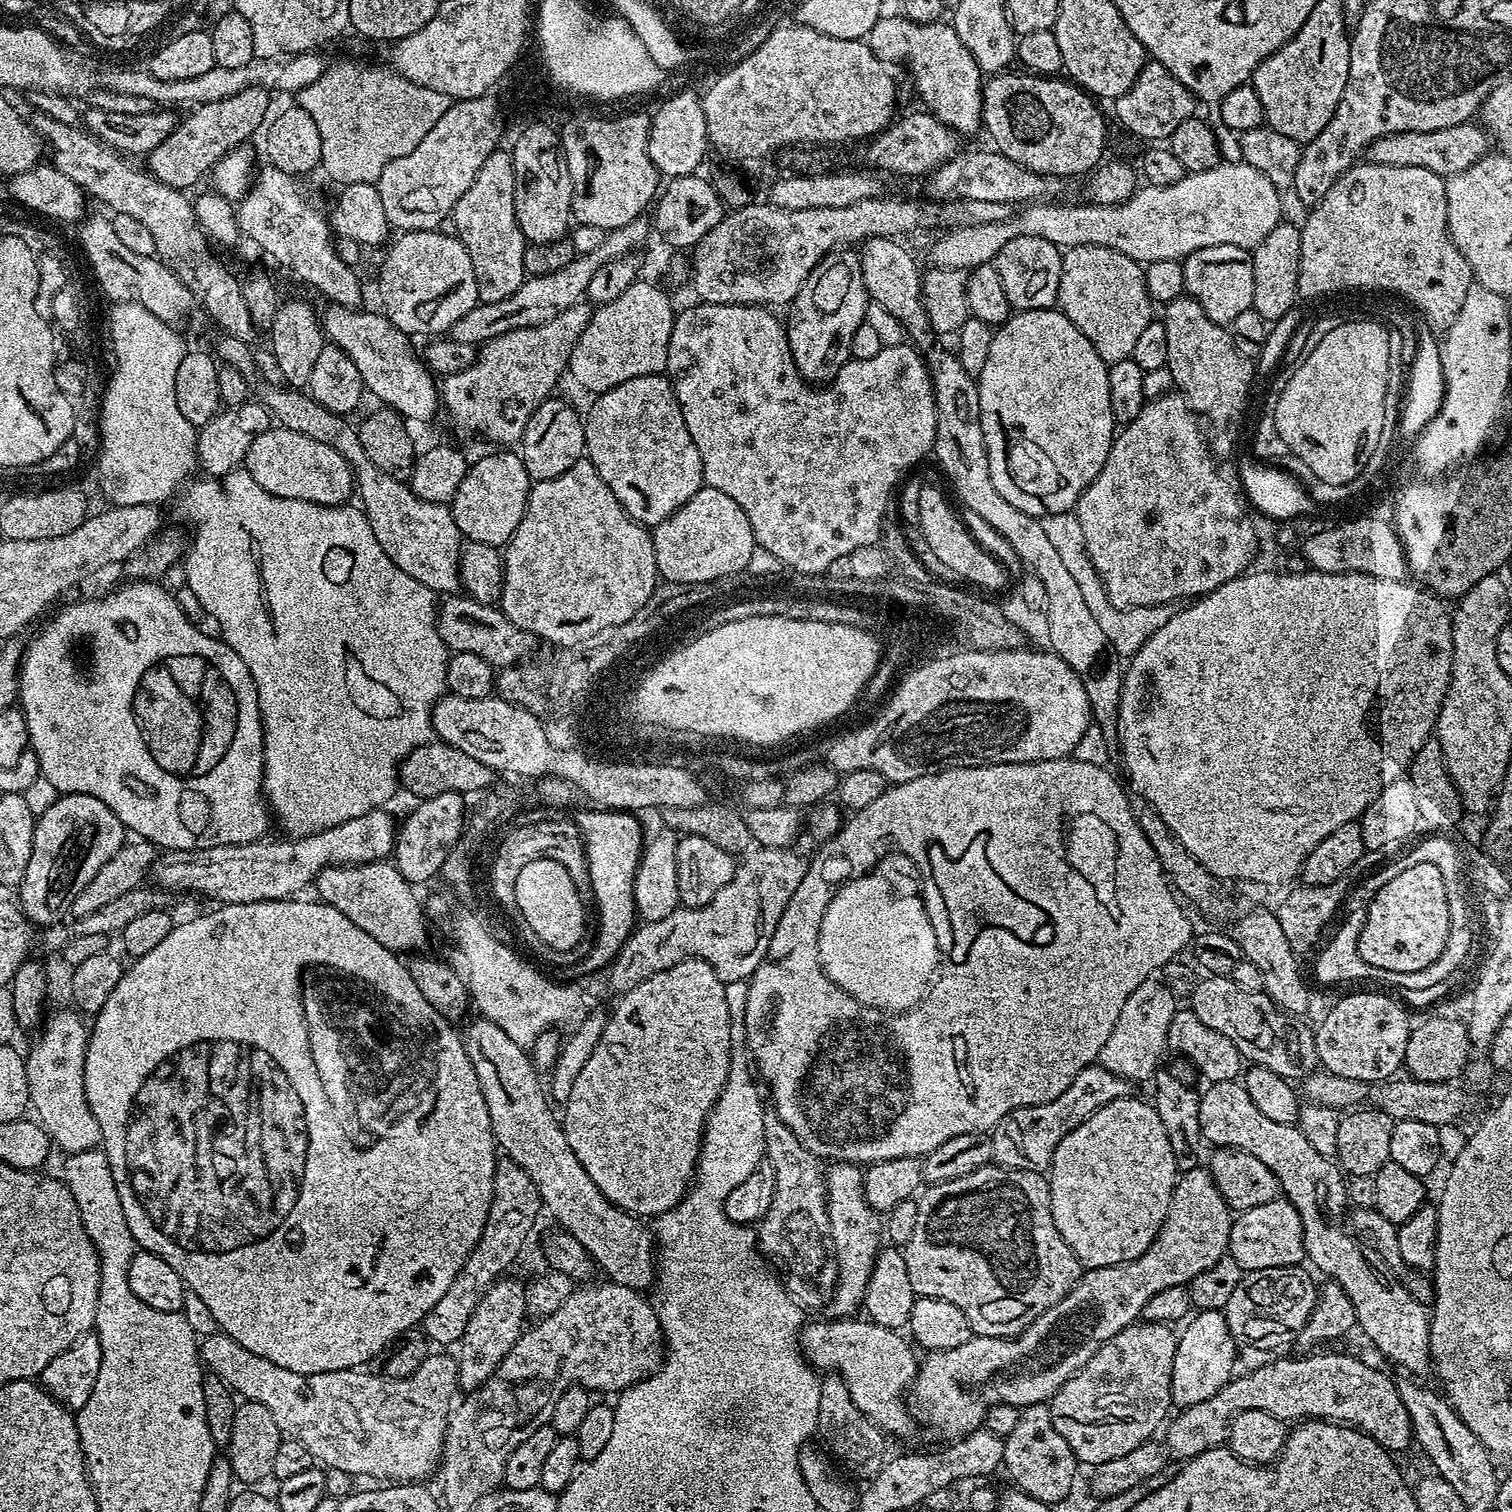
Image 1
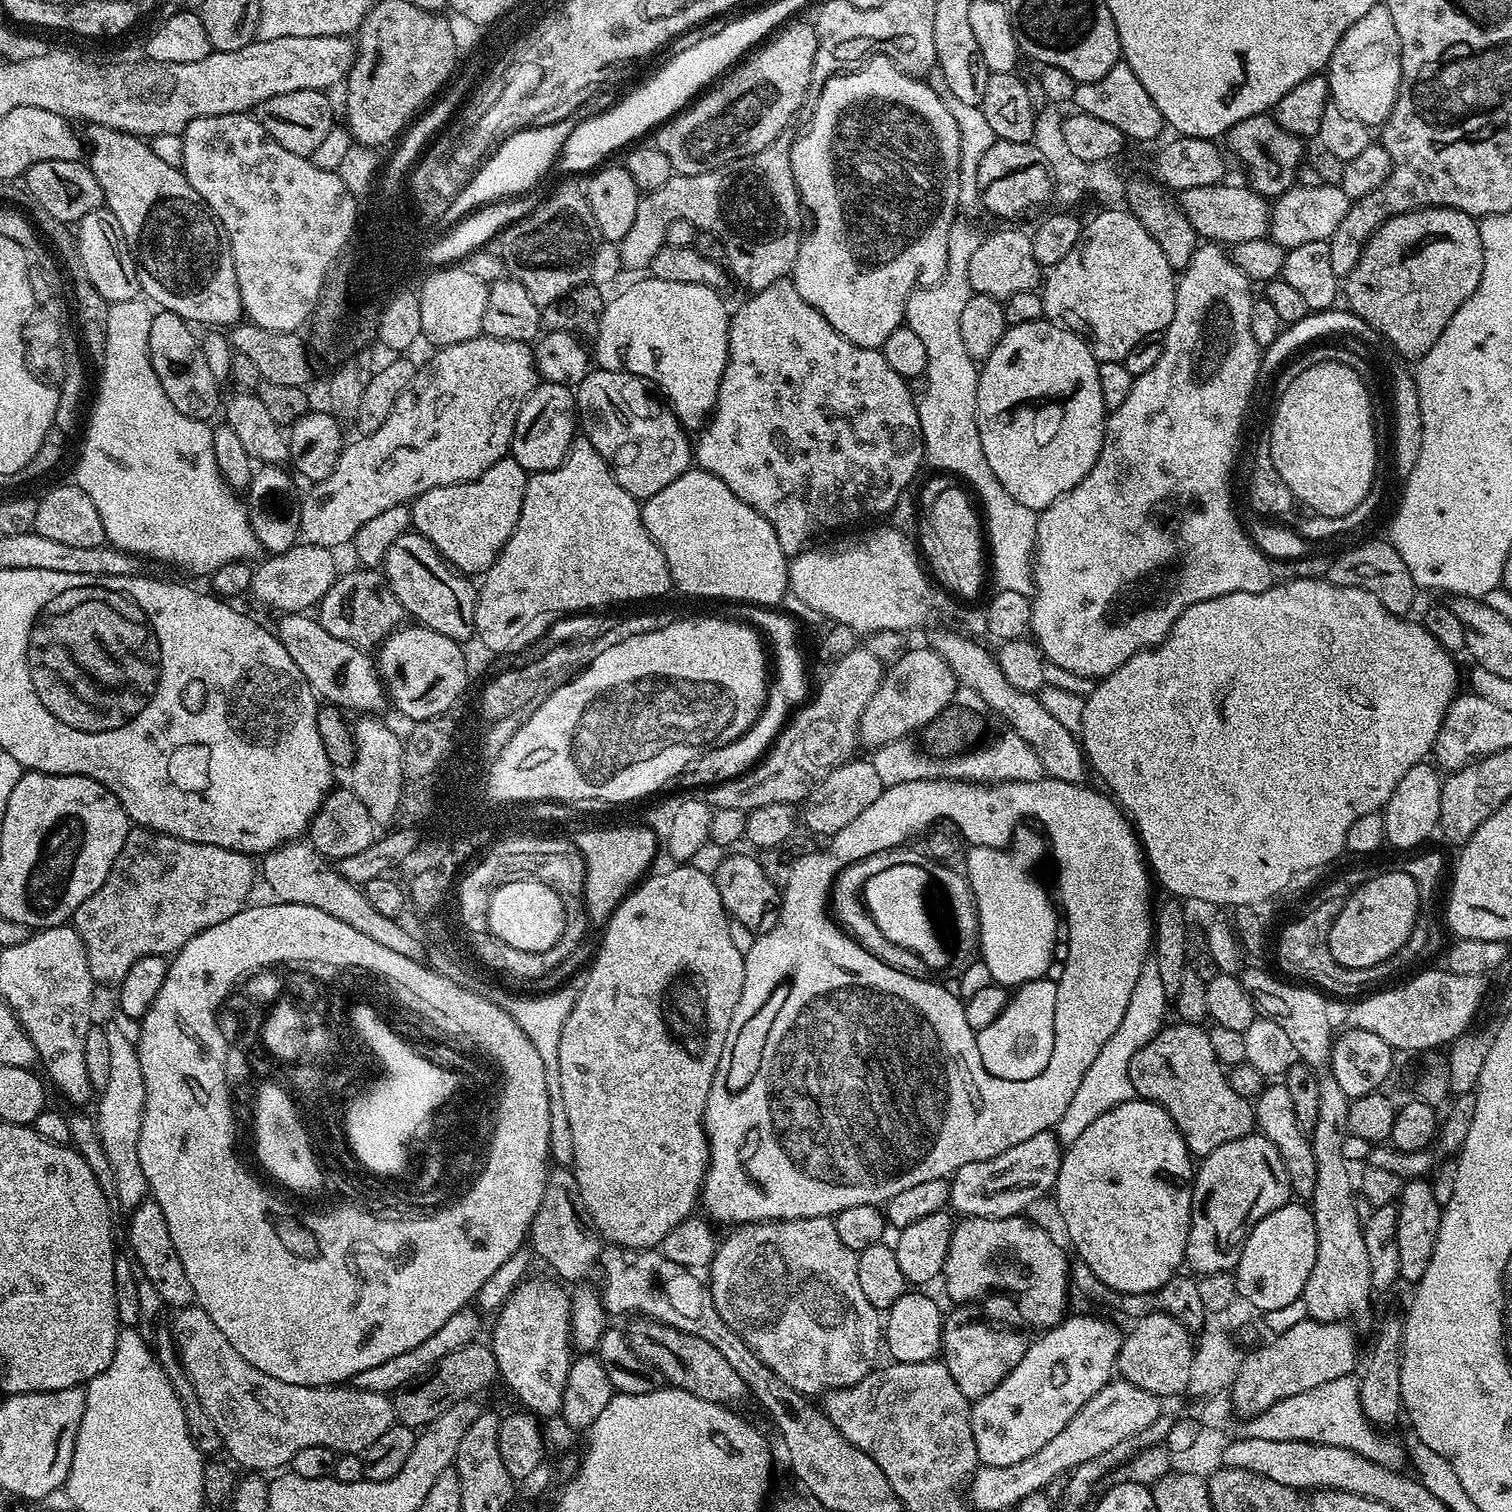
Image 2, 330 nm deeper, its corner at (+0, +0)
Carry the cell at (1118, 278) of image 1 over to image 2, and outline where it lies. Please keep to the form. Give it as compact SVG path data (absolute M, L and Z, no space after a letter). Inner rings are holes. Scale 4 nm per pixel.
M1120 208L1101 211L1089 224L1083 225L1074 248L1043 277L1043 315L1053 322L1067 322L1072 326L1081 324L1085 328L1083 331L1090 337L1090 347L1097 361L1122 362L1126 354L1130 354L1130 350L1142 342L1142 338L1155 336L1167 329L1176 309L1178 276L1170 262L1166 262L1166 254L1162 254L1158 242L1150 238L1146 226L1142 226L1136 216Z

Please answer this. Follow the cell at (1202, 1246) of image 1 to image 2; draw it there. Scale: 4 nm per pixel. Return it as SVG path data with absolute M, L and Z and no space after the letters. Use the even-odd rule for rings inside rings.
M1261 1134L1243 1136L1215 1148L1209 1156L1203 1157L1199 1161L1194 1172L1190 1234L1184 1255L1187 1267L1192 1267L1191 1271L1196 1274L1232 1272L1236 1263L1240 1261L1240 1255L1250 1231L1250 1221L1266 1218L1266 1214L1289 1203L1293 1196L1286 1166L1283 1165L1278 1150L1265 1136Z

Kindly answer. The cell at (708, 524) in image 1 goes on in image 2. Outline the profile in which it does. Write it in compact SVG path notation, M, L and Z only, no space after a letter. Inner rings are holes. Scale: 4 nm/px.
M696 466L683 472L670 486L658 490L658 494L643 501L640 517L650 534L650 538L662 550L672 575L672 583L681 588L688 596L717 596L717 601L739 601L746 604L776 606L789 592L788 566L789 557L785 556L782 546L778 546L778 534L774 534L774 526L758 510L746 506L714 474L705 472Z

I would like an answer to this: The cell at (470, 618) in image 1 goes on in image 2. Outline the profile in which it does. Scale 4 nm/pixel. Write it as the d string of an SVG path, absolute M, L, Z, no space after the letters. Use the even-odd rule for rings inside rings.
M363 566L357 569L345 576L344 573L337 575L334 586L326 590L319 602L318 619L326 634L334 634L334 638L342 638L342 642L350 642L356 648L372 650L405 623L406 613L395 594L382 586L377 569Z

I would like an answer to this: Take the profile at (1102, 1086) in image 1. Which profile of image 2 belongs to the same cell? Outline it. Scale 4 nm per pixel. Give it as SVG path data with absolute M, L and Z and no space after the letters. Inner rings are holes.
M1049 1130L1034 1134L1034 1138L1026 1138L1026 1142L1018 1142L1018 1146L1010 1146L1010 1150L1006 1150L989 1160L966 1162L966 1166L953 1172L950 1177L948 1198L951 1211L953 1213L960 1212L956 1214L961 1217L977 1216L978 1218L1006 1218L1007 1216L1019 1216L1027 1213L1027 1208L1035 1200L1042 1199L1047 1192L1049 1195L1055 1189L1061 1155L1062 1145L1056 1139L1055 1131Z

